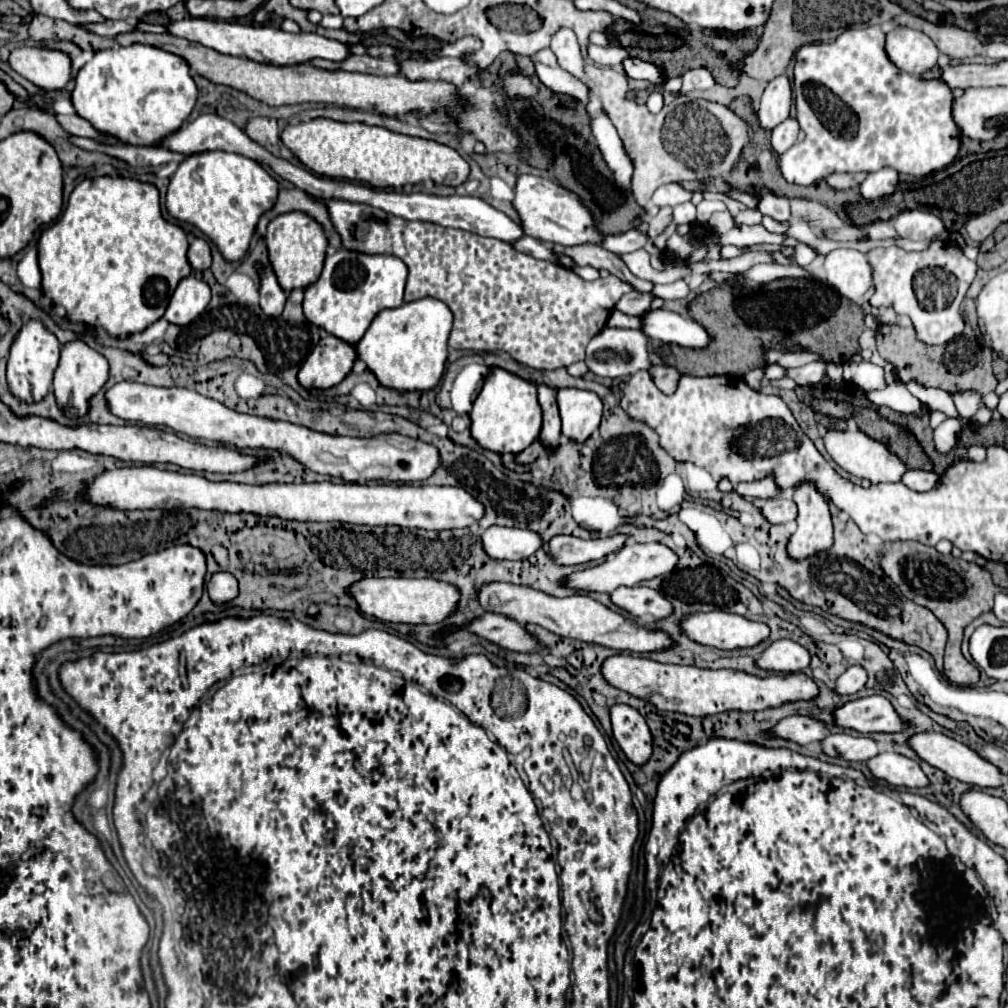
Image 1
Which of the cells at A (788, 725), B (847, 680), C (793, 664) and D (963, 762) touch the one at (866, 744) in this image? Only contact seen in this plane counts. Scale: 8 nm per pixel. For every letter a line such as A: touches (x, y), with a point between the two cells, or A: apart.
A: touches (823, 739)
B: apart
C: apart
D: apart

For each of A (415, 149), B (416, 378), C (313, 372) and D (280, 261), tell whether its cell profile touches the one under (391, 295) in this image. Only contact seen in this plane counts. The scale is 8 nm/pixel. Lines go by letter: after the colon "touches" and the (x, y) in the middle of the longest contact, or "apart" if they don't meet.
A: apart
B: touches (375, 316)
C: touches (342, 339)
D: touches (320, 272)

